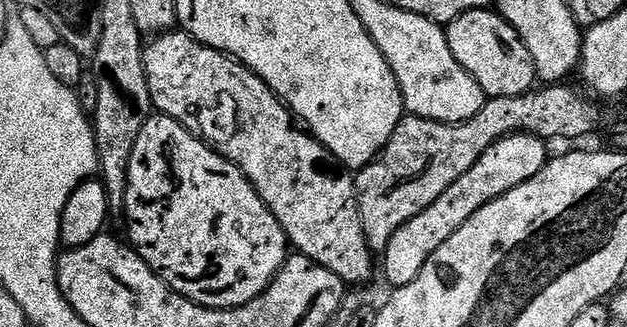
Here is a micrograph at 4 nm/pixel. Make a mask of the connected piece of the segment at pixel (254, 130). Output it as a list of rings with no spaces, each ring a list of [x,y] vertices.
[[[180,29],[150,38],[144,48],[147,85],[154,108],[204,139],[248,177],[259,197],[263,197],[263,205],[267,205],[275,221],[279,221],[296,254],[311,257],[311,261],[323,265],[323,269],[331,269],[331,273],[347,285],[367,282],[373,275],[375,253],[367,245],[359,221],[354,172],[342,165],[308,130],[298,126],[293,112],[279,96],[250,67],[244,67],[233,56],[203,46]]]

